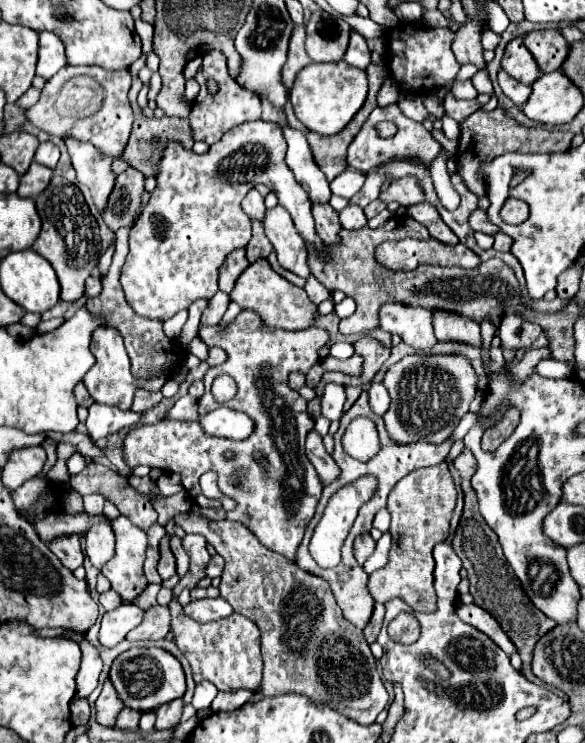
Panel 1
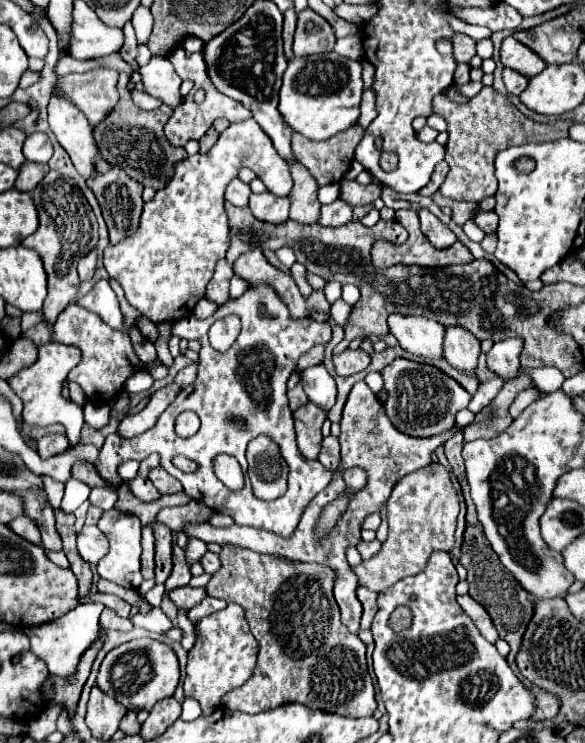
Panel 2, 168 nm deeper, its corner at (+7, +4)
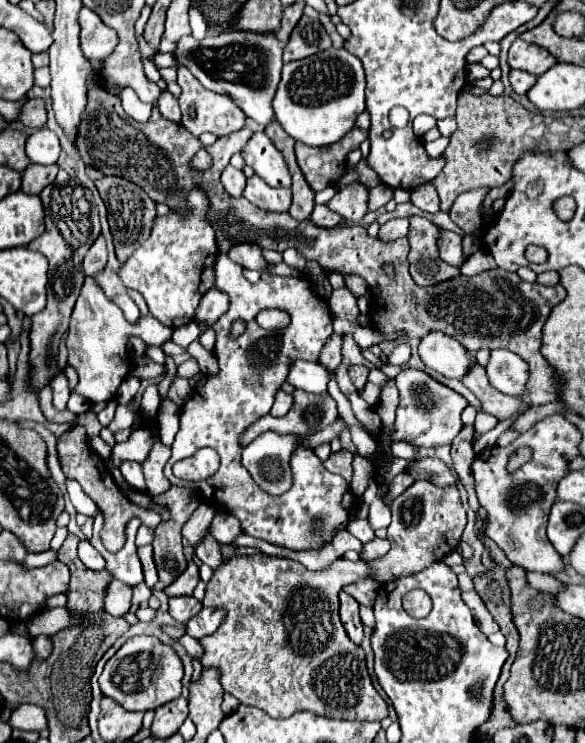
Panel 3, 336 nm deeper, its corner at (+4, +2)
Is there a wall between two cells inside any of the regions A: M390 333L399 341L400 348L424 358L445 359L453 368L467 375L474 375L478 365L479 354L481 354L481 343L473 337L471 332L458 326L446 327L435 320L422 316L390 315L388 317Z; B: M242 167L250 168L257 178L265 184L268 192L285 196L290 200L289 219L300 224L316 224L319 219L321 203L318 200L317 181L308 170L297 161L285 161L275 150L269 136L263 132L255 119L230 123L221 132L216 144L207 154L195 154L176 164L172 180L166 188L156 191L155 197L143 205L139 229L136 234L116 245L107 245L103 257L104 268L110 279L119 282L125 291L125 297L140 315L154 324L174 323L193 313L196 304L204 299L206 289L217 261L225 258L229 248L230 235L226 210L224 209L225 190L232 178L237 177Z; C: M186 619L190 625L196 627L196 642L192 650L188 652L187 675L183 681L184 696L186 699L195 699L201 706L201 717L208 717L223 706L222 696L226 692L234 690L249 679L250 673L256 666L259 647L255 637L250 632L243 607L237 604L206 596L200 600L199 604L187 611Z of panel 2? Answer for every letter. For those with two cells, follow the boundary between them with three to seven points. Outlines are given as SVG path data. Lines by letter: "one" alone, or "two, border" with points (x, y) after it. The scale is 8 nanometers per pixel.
A: two, border (446, 327), (443, 338), (444, 357)
B: two, border (288, 161), (288, 169), (292, 179), (292, 187), (288, 192), (288, 196)
C: two, border (228, 603), (224, 608), (206, 615), (196, 626)

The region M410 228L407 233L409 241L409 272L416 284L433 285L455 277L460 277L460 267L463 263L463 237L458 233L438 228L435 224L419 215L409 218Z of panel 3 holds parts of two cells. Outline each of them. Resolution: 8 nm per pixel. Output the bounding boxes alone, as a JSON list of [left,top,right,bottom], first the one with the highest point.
[[407,215,460,285],[437,228,463,266]]

